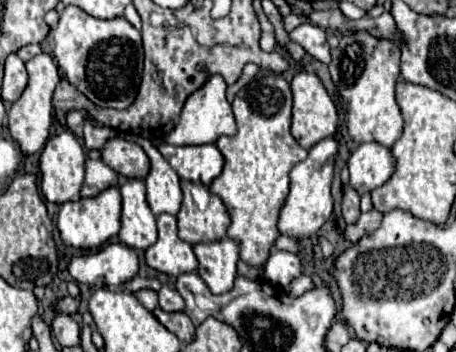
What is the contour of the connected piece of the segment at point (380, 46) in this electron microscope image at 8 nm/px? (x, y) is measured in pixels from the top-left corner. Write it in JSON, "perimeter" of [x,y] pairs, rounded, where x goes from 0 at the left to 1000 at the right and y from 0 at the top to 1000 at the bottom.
{"perimeter":[[[803,85],[754,97],[737,136],[728,136],[724,216],[737,239],[759,313],[759,347],[768,386],[789,409],[825,398],[842,415],[860,415],[882,381],[882,324],[864,278],[864,244],[877,210],[877,136],[846,108],[820,108]]]}

